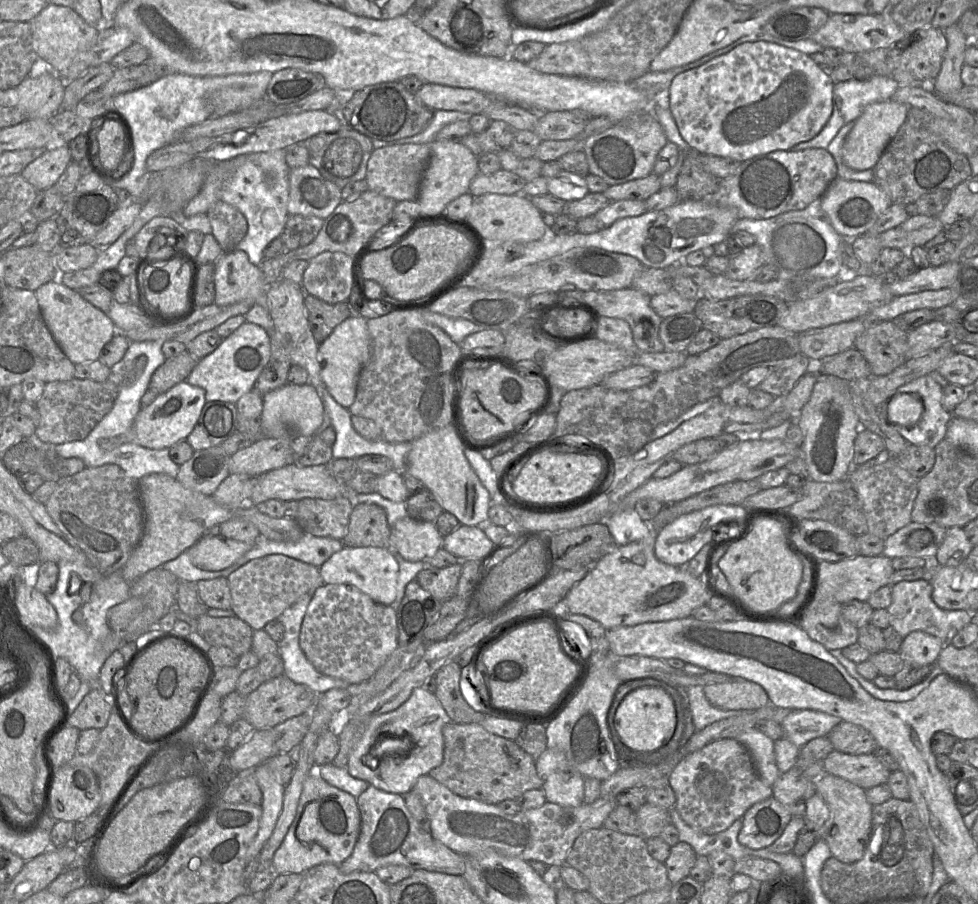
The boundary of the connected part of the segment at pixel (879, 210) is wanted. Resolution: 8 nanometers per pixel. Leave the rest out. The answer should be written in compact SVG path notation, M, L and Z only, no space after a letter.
M835 179L821 197L822 210L836 232L845 240L866 234L891 204L886 193L874 182Z

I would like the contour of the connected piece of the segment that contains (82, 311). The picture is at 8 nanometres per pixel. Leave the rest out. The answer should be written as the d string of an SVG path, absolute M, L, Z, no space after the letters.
M59 280L43 284L35 295L45 324L68 359L74 364L97 361L103 347L115 336L112 319Z

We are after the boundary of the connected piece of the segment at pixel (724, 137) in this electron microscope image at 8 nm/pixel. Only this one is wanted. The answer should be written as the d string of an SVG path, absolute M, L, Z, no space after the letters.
M745 42L730 52L676 75L670 84L670 110L692 150L744 162L776 150L790 150L817 136L833 111L834 82L811 56L765 42Z

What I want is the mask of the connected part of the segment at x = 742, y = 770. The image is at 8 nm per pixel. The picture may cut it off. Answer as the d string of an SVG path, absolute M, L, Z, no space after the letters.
M734 738L717 739L702 749L686 755L669 775L669 786L675 793L675 808L693 829L707 835L718 834L729 828L755 803L773 796L771 786L758 775L751 754Z

